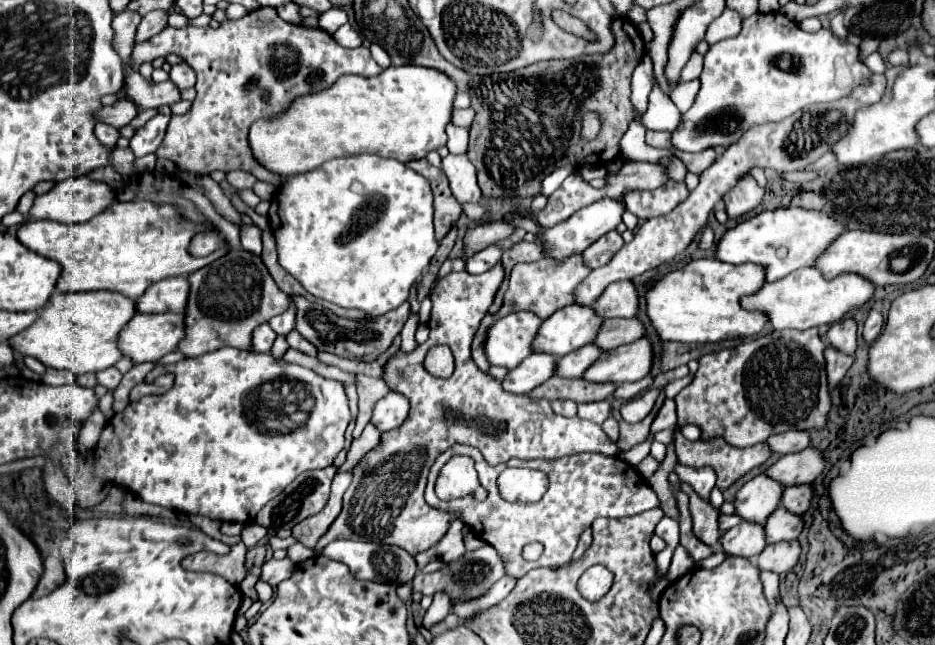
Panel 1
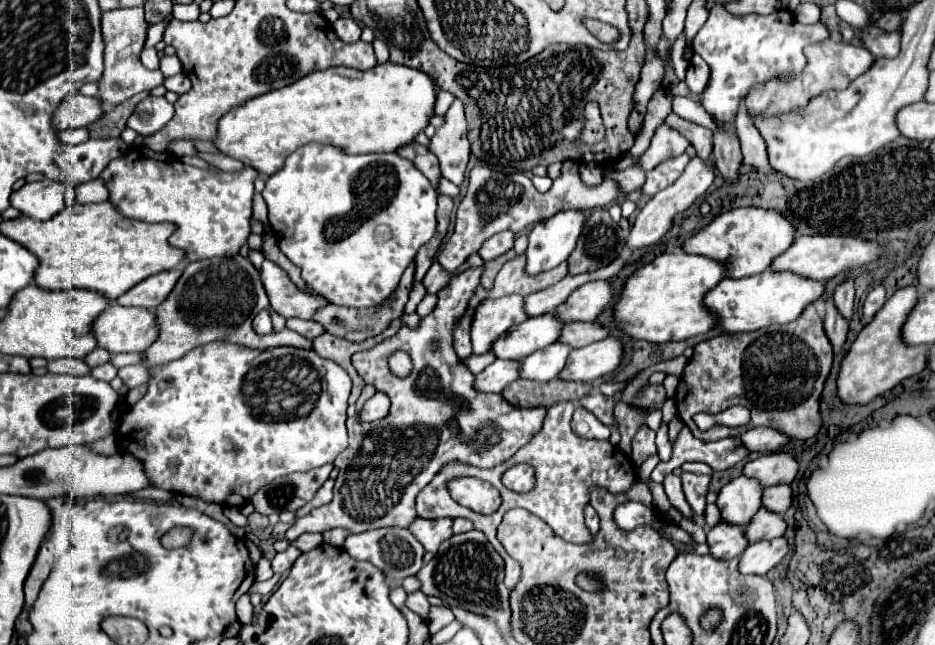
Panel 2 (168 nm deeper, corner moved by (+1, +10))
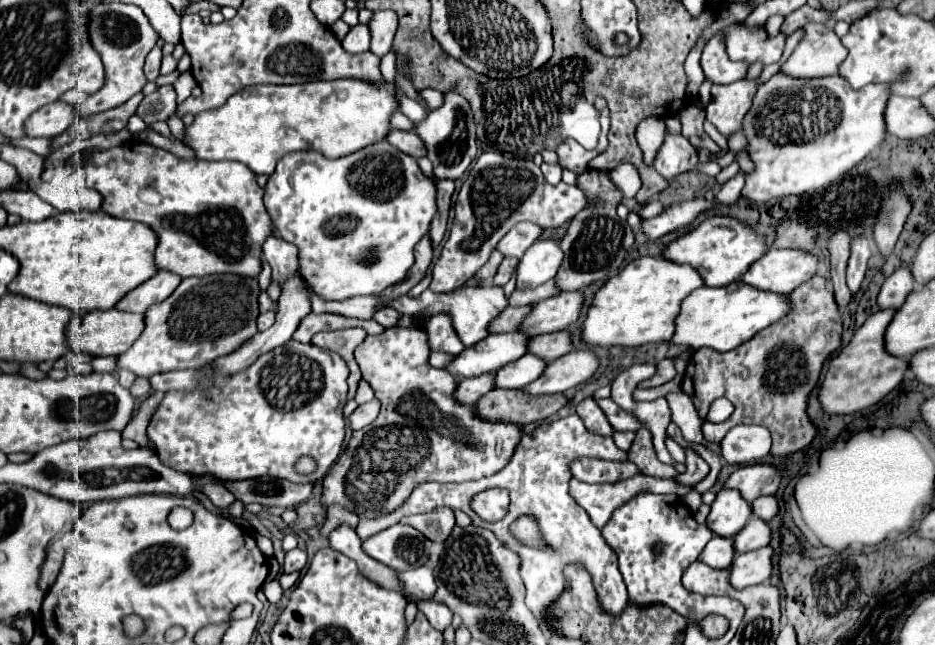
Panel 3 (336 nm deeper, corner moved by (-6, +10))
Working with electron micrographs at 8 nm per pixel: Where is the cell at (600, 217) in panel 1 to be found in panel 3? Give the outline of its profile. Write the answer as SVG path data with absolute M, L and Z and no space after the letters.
M548 237L538 239L522 257L518 265L518 289L528 289L546 283L548 279L554 279L558 273L558 267L562 265L564 251L560 247L560 239Z

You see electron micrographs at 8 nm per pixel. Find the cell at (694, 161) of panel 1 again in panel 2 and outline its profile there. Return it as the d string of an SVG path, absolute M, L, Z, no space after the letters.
M669 113L667 119L665 119L667 125L671 125L673 129L677 129L681 135L685 135L685 139L697 149L697 155L705 161L711 157L711 151L713 151L713 141L711 141L711 131L707 127L701 127L697 123L691 123L675 113Z

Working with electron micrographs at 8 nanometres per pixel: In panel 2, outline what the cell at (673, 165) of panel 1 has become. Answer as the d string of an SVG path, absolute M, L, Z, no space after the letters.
M663 123L663 125L657 127L649 149L639 159L633 159L629 153L625 153L621 157L621 169L629 167L633 163L641 163L641 167L645 171L649 171L651 167L657 167L659 161L675 157L675 155L681 155L687 149L687 145L689 145L687 139L679 131L675 131L675 129L671 129L669 125Z

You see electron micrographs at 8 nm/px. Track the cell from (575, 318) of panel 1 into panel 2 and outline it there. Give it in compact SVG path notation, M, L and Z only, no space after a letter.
M551 313L527 319L525 323L519 323L501 335L489 353L493 353L497 359L525 359L533 351L555 343L559 339L561 327L563 323L555 323Z

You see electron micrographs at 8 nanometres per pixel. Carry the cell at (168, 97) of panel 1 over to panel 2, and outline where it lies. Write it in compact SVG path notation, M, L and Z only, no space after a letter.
M143 7L135 9L113 9L101 13L101 35L105 41L105 69L97 81L99 93L97 97L105 107L115 107L125 99L133 97L141 91L151 91L153 87L163 83L161 71L151 71L141 65L141 49L147 39L147 21L143 17Z

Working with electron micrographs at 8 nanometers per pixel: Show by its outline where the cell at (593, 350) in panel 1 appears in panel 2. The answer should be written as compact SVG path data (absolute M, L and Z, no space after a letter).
M551 343L531 353L519 365L519 379L529 379L529 381L555 379L563 369L563 363L567 361L567 353L569 353L569 347L563 347L561 343Z

